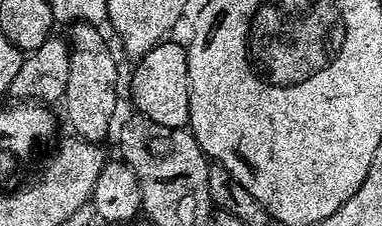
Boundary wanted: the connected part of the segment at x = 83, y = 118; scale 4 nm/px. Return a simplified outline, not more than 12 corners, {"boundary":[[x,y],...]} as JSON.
{"boundary":[[98,25],[70,27],[67,122],[102,143],[119,66]]}

